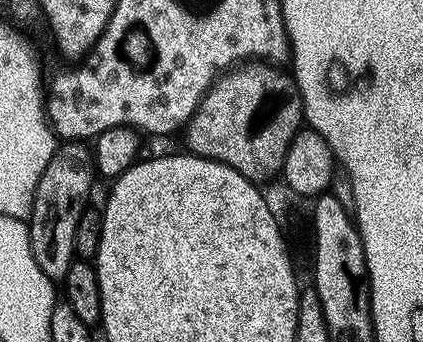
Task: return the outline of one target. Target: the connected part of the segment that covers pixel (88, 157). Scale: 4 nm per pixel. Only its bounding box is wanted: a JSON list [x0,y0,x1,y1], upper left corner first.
[28,140,96,281]

